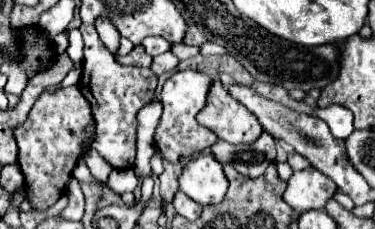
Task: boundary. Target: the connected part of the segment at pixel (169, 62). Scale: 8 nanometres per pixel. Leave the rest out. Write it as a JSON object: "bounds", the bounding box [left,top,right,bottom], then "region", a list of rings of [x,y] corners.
{"bounds":[150,51,180,75],"region":[[[166,51],[166,53],[158,55],[158,57],[154,57],[154,63],[152,63],[150,69],[152,69],[156,75],[162,75],[162,73],[166,73],[166,71],[176,69],[178,63],[180,63],[178,57],[176,57],[172,51]]]}

